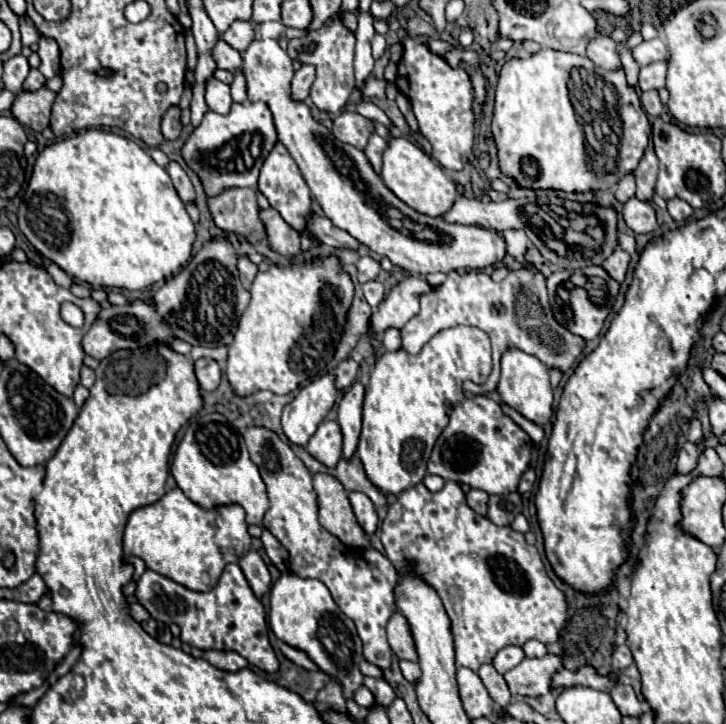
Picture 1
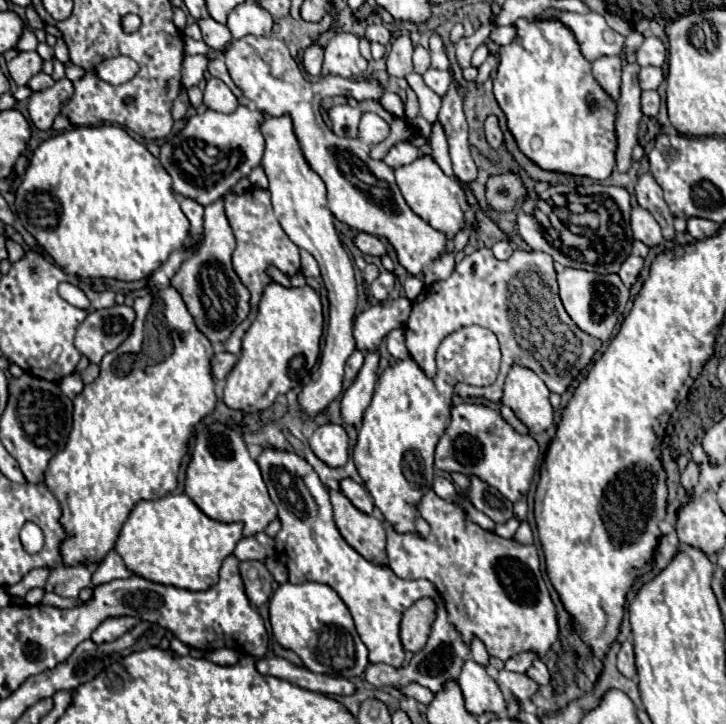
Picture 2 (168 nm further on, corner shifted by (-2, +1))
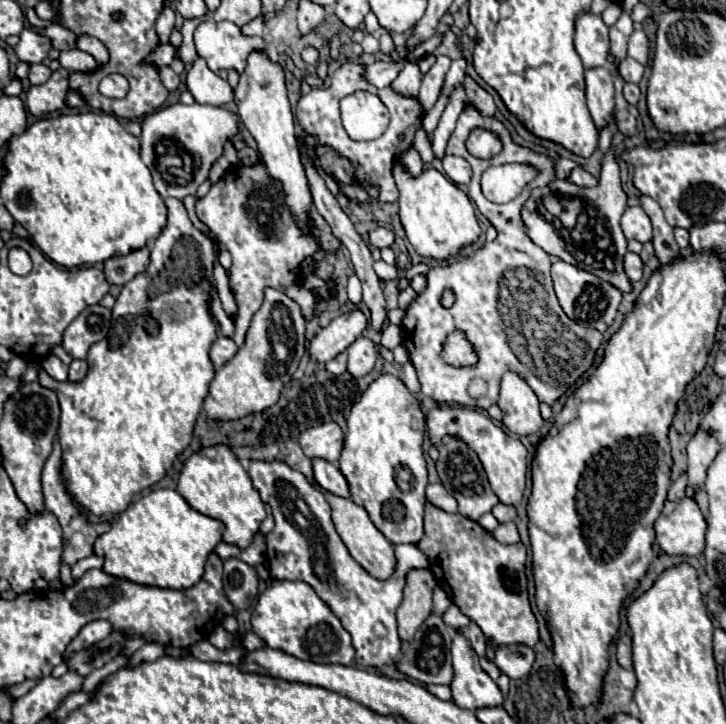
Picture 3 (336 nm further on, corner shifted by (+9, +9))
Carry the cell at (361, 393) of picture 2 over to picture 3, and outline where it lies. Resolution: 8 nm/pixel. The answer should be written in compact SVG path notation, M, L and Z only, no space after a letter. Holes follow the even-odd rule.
M359 336L349 348L347 348L347 354L349 354L349 366L347 370L353 374L353 376L365 376L373 370L375 366L375 360L377 360L377 348L375 344L365 338L365 336Z

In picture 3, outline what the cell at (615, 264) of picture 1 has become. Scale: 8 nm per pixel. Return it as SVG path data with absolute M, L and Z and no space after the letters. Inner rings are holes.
M633 252L625 254L625 274L633 282L637 282L637 280L643 278L643 262L641 262L639 254L633 254Z

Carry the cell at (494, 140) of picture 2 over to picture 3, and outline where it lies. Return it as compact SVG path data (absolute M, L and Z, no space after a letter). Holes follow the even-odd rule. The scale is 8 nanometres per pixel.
M465 76L465 92L467 92L467 98L471 104L477 104L477 108L481 108L481 112L489 112L489 116L493 116L497 112L495 108L495 102L493 102L493 96L483 90L471 76Z

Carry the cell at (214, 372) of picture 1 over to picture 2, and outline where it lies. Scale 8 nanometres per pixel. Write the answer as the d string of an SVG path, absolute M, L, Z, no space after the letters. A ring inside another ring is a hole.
M216 352L212 358L212 376L214 380L224 380L232 366L236 364L236 356L230 352Z

